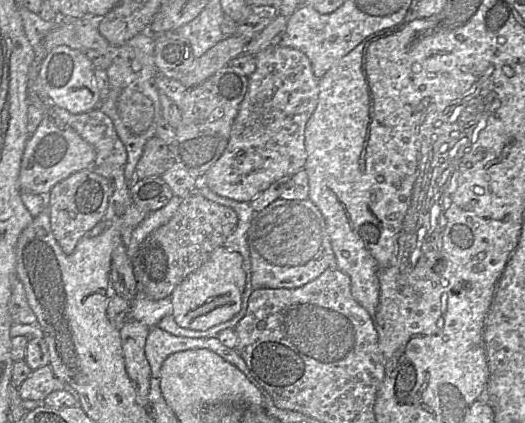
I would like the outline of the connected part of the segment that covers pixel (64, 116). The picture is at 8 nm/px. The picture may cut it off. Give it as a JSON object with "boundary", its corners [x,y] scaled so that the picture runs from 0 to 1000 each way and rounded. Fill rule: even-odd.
{"boundary":[[[105,248],[114,284],[139,303],[183,357],[181,390],[211,390],[234,397],[242,383],[242,355],[227,326],[213,284],[190,258],[139,270]]]}

